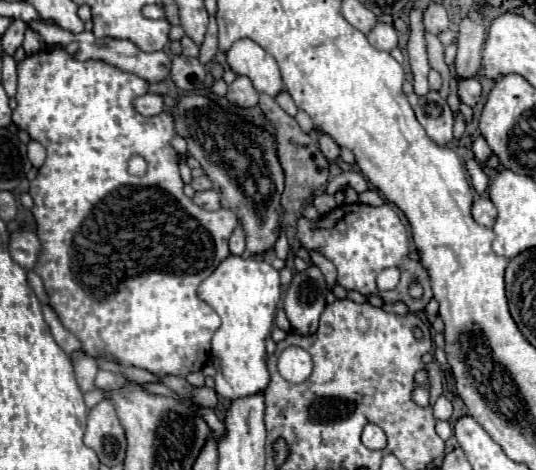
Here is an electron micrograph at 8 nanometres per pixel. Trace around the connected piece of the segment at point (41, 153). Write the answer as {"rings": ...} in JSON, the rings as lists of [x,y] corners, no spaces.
{"rings":[[[31,140],[31,142],[27,144],[27,156],[29,156],[31,164],[33,164],[35,168],[39,168],[39,166],[45,162],[45,148],[43,148],[43,144]]]}

